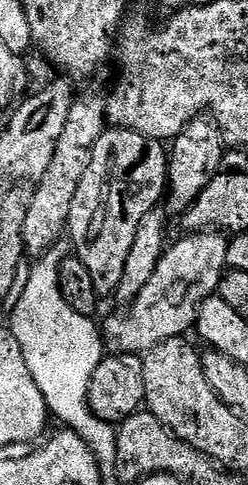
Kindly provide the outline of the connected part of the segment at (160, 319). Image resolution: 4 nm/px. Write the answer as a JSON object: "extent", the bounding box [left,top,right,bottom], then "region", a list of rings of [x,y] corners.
{"extent":[101,235,228,355],"region":[[[186,235],[183,241],[163,252],[152,279],[144,286],[144,291],[129,302],[127,313],[118,313],[101,326],[104,345],[111,354],[133,353],[145,355],[166,340],[176,340],[189,334],[198,320],[198,309],[208,298],[215,296],[228,269],[226,250],[228,241],[222,235]]]}

